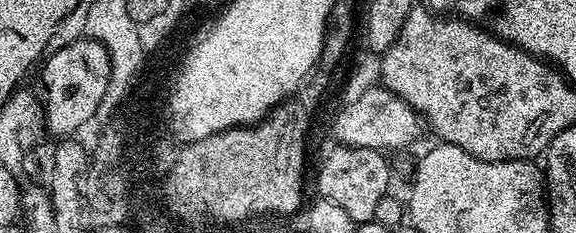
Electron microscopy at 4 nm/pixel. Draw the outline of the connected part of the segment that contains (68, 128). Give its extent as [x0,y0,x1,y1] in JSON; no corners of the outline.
[42,37,110,137]

